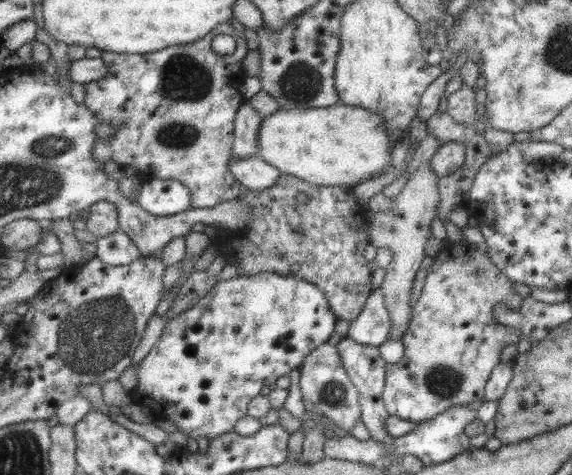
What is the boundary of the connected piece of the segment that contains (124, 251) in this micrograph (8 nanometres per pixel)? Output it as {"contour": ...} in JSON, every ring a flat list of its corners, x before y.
{"contour":[[119,229,105,238,97,238,95,247,94,257,102,263,111,265,111,267,128,265,133,261,148,257,148,255,139,253,131,239]]}

